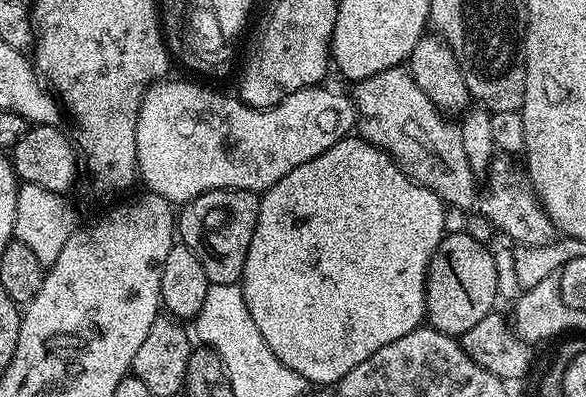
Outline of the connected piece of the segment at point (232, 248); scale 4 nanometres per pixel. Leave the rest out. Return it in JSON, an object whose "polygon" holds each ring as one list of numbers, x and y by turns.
{"polygon":[[209,190,181,207,176,218,176,230,180,235,181,245,188,247,198,257,200,264,204,264,204,276,208,276,212,286,241,283,248,244,252,244,252,232,256,232,259,212,260,198,252,190]]}

